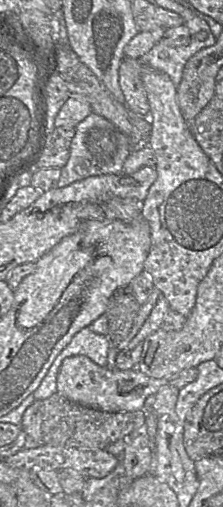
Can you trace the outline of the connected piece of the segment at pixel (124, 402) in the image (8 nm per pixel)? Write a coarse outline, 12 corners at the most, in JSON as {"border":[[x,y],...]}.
{"border":[[66,358],[57,393],[117,413],[144,409],[163,386],[197,378],[187,368],[163,378]]}

